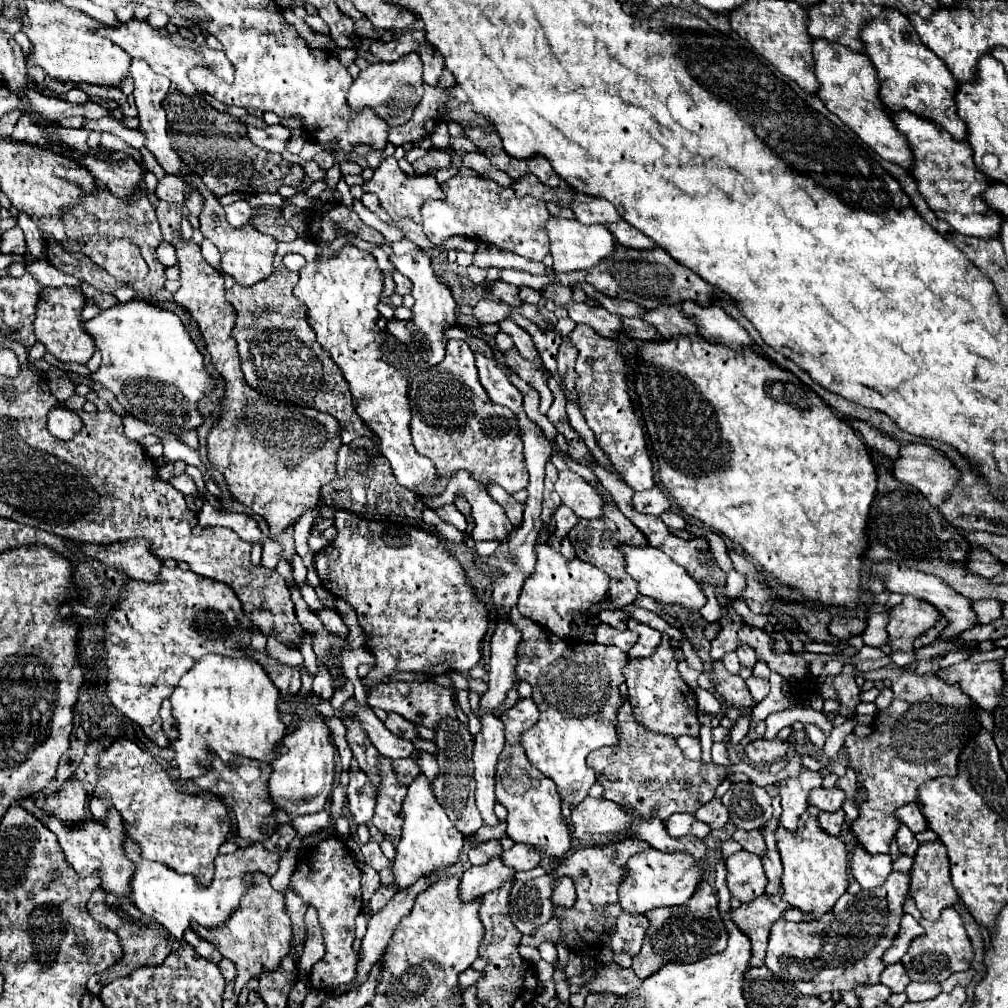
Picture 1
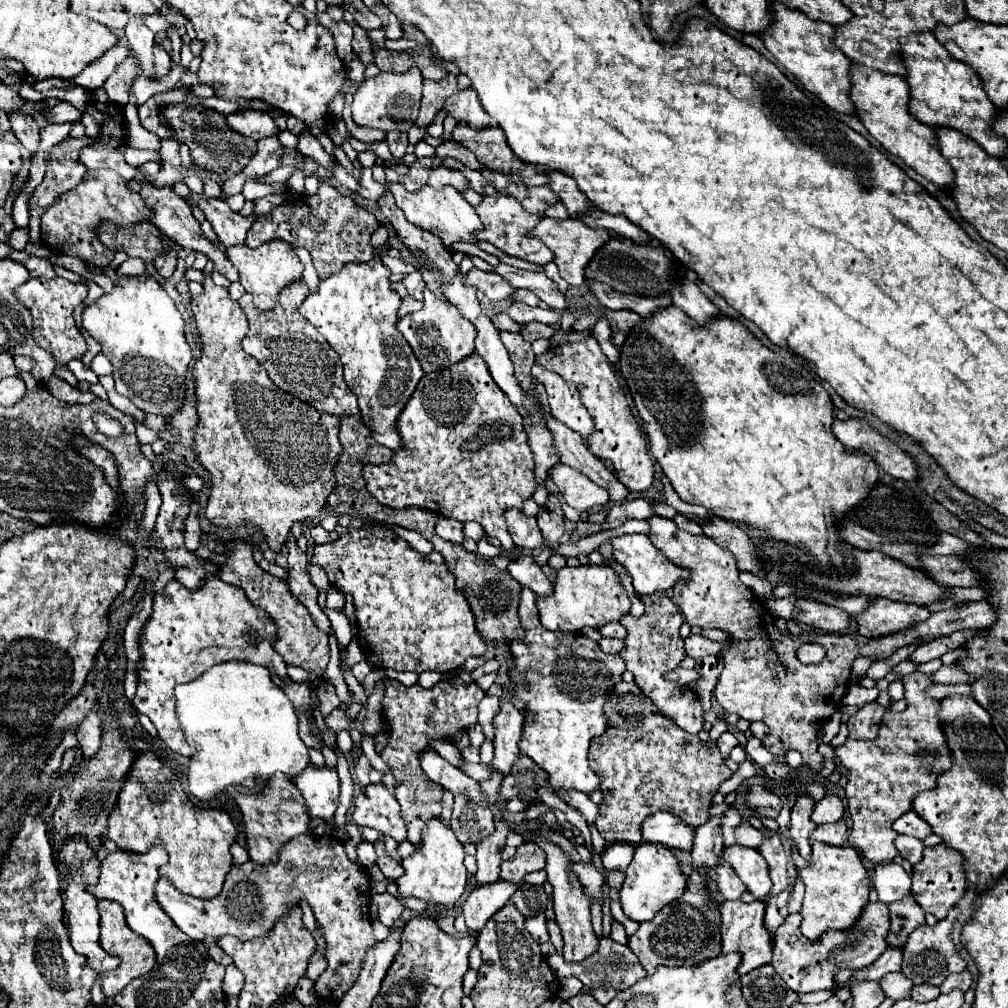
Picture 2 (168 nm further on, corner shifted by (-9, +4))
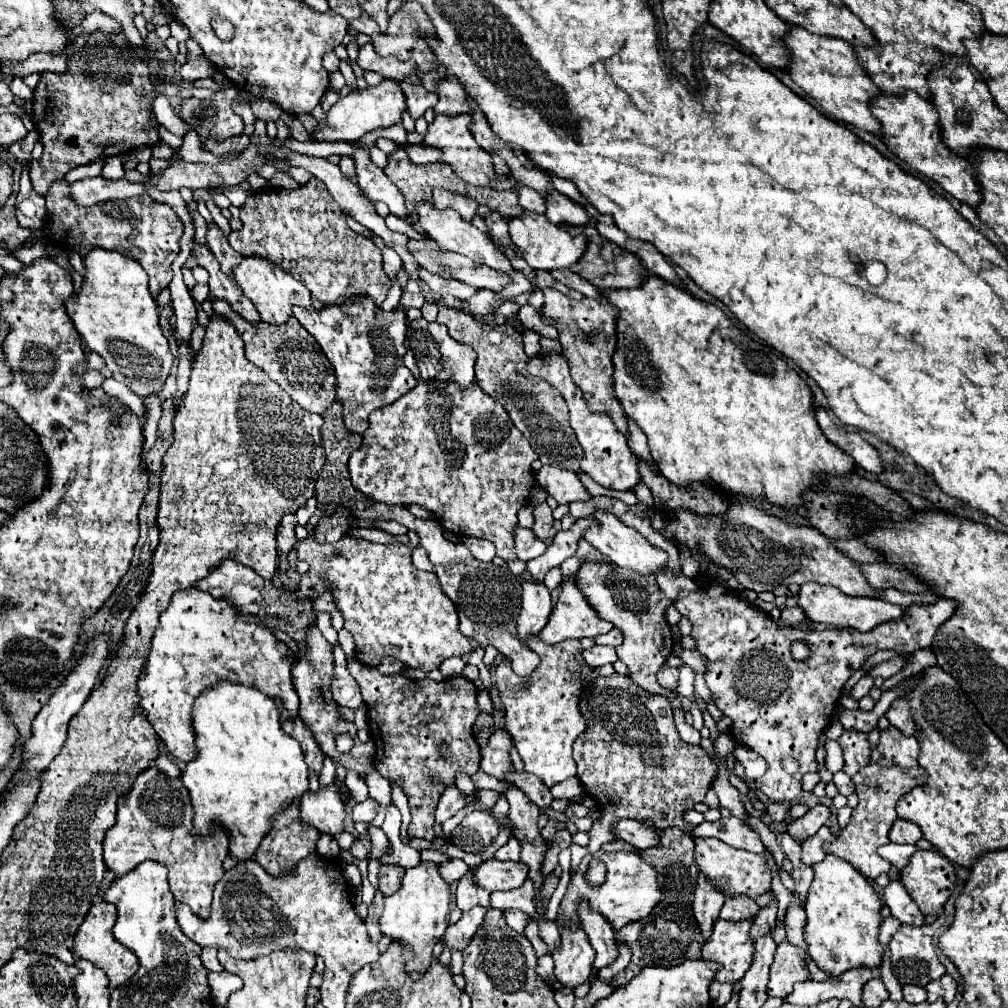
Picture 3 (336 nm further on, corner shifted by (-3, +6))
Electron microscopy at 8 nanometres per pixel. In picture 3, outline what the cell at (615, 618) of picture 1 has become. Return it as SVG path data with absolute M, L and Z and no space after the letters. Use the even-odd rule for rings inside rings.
M613 628L611 632L607 632L607 634L599 636L599 638L595 640L595 644L607 644L607 646L613 646L613 648L617 648L617 646L621 644L621 632L619 632L617 628Z

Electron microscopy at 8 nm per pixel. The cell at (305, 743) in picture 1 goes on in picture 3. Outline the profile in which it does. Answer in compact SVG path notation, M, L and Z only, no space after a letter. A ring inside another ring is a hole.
M335 786L321 788L317 794L307 792L299 804L299 816L303 824L317 828L321 834L335 836L345 832L345 804Z

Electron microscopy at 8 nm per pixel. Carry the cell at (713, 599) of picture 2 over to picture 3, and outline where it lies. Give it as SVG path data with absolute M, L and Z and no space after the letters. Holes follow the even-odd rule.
M691 592L687 598L675 602L677 610L687 616L693 624L691 636L695 636L697 650L707 658L705 684L711 690L711 696L721 710L721 714L733 720L731 736L761 754L769 768L761 780L755 780L757 790L761 790L773 802L791 802L801 794L801 778L807 772L817 772L815 752L819 746L819 736L829 726L833 712L837 710L843 684L857 672L863 662L879 652L879 650L897 650L903 654L915 652L919 648L929 648L937 628L953 616L955 602L947 598L939 598L933 604L911 604L909 614L905 618L897 618L897 622L883 622L881 626L859 632L849 628L827 628L827 630L809 630L803 632L799 628L779 628L765 612L755 610L749 602L739 600L735 594L723 594L717 598L709 598L705 592ZM805 642L811 650L807 662L799 662L791 656L791 644Z

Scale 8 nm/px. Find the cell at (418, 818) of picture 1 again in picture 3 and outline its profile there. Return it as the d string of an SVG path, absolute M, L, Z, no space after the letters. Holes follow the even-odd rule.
M421 862L417 868L409 868L403 878L399 892L385 898L385 910L379 918L381 934L391 938L391 942L405 944L413 950L413 958L405 962L405 974L417 980L431 966L431 952L439 938L445 934L447 916L449 916L449 884L439 876L437 864Z

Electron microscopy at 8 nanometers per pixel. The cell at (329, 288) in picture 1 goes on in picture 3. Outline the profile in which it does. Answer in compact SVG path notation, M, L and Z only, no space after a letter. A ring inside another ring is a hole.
M363 298L343 306L325 306L321 312L295 306L295 318L317 340L323 354L331 362L337 376L337 398L343 404L345 428L353 434L363 434L369 426L367 418L373 410L395 402L407 394L417 380L403 364L407 320L403 310L383 312L373 300Z

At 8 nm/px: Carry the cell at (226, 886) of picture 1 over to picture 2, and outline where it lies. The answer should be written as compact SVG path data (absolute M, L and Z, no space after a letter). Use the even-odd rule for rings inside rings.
M303 834L283 844L279 860L271 864L233 864L223 890L211 900L199 900L179 892L165 876L155 886L155 898L175 926L193 940L205 936L231 934L239 940L263 938L277 918L285 916L289 906L301 900L309 902L317 924L323 928L327 942L327 970L325 982L315 982L315 994L321 1000L339 1002L339 998L355 984L365 952L377 942L369 918L369 876L361 862L349 860L345 846L335 836Z

